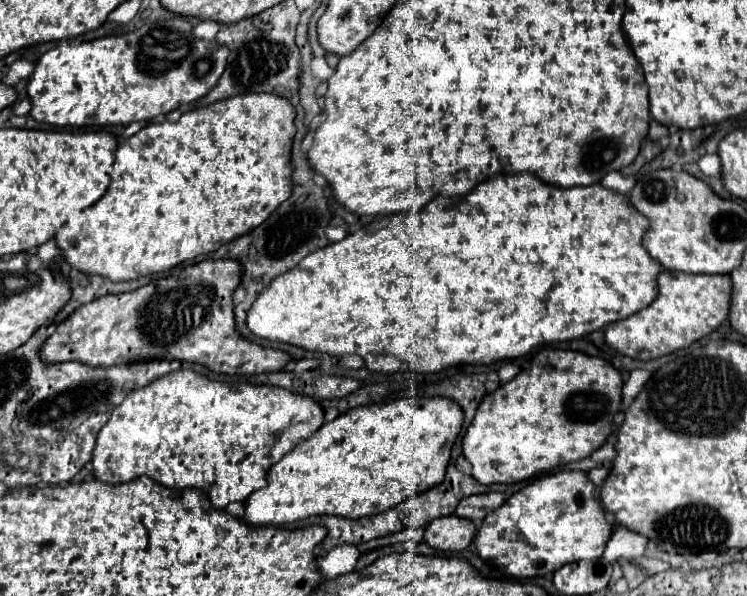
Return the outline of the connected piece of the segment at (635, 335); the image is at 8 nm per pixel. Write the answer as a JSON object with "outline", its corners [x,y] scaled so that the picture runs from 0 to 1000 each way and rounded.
{"outline":[[[888,455],[882,461],[882,498],[850,529],[823,539],[810,555],[810,572],[831,596],[869,606],[922,582],[928,572],[957,555],[973,532],[979,512],[976,461],[930,461],[914,455]]]}

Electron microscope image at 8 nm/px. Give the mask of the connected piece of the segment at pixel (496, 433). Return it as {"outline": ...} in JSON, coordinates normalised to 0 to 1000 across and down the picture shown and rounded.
{"outline":[[[724,586],[708,609],[705,619],[695,622],[692,633],[681,643],[673,643],[668,653],[663,653],[660,659],[652,659],[649,669],[644,673],[639,693],[636,693],[636,703],[631,710],[631,716],[625,720],[625,730],[620,737],[620,763],[625,767],[625,773],[633,780],[633,800],[647,810],[647,814],[657,814],[657,810],[695,810],[695,807],[703,807],[719,794],[730,794],[730,790],[738,790],[743,787],[746,780],[759,780],[759,777],[767,777],[767,773],[775,773],[775,770],[783,770],[788,767],[794,757],[799,757],[815,733],[818,720],[821,720],[821,700],[831,690],[831,653],[834,653],[834,636],[831,636],[831,626],[818,612],[813,609],[810,602],[805,599],[791,599],[791,596],[783,596],[778,589],[756,589],[756,586]]]}

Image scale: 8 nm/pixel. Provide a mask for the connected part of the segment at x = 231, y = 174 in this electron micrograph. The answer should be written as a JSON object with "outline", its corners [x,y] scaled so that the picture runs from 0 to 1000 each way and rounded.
{"outline":[[[328,156],[320,163],[307,163],[307,166],[282,173],[277,180],[264,180],[258,186],[250,186],[234,206],[229,206],[229,203],[202,206],[202,210],[191,213],[186,223],[181,223],[173,233],[159,240],[157,267],[154,267],[151,290],[149,290],[149,310],[146,310],[143,324],[127,344],[108,354],[98,371],[87,374],[76,388],[76,394],[74,394],[76,411],[100,451],[114,455],[114,458],[133,458],[133,461],[146,465],[149,471],[173,471],[173,468],[183,468],[197,458],[213,458],[213,455],[221,455],[221,451],[229,451],[240,441],[245,441],[250,435],[261,435],[266,428],[285,424],[296,411],[301,411],[323,394],[331,394],[333,388],[347,381],[382,334],[387,334],[387,327],[392,320],[392,277],[390,277],[392,230],[395,230],[395,183],[382,163],[368,163],[365,156],[360,156],[360,159],[357,156],[349,156],[349,159]]]}

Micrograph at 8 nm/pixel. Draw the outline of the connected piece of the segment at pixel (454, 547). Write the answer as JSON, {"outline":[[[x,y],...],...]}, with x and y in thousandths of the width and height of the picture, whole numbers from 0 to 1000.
{"outline":[[[598,864],[569,884],[569,908],[588,924],[620,924],[636,901],[639,881],[620,867]]]}

